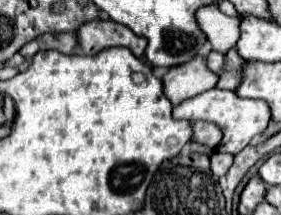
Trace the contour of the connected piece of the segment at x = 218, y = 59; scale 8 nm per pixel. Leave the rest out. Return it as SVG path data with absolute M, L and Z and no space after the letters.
M212 50L212 52L208 52L206 62L208 62L208 68L210 68L214 74L219 76L224 71L225 55Z

